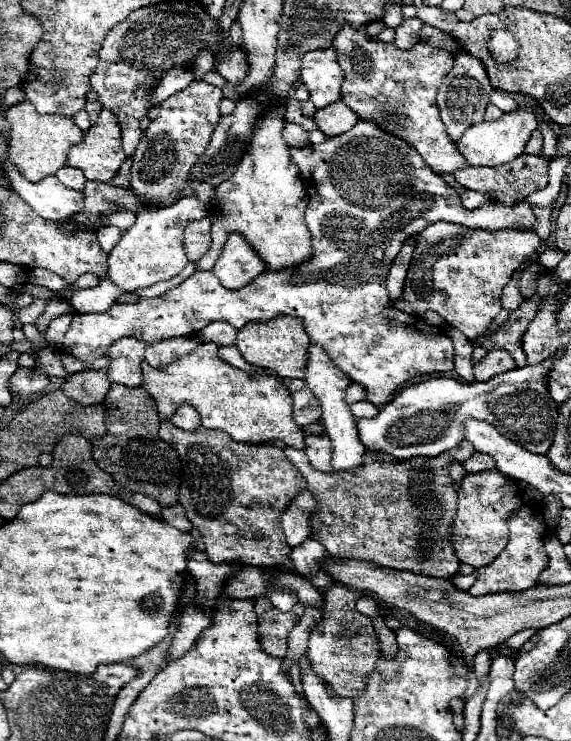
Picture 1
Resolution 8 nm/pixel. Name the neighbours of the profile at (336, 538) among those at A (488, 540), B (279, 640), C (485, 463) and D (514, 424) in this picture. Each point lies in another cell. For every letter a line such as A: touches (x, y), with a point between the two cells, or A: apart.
A: touches (452, 541)
B: apart
C: touches (468, 457)
D: touches (432, 456)

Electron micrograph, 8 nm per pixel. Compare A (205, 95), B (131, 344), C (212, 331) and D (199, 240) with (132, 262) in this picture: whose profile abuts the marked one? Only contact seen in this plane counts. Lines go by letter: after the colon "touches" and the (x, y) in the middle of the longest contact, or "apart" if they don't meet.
A: touches (196, 197)
B: apart
C: apart
D: touches (183, 232)

